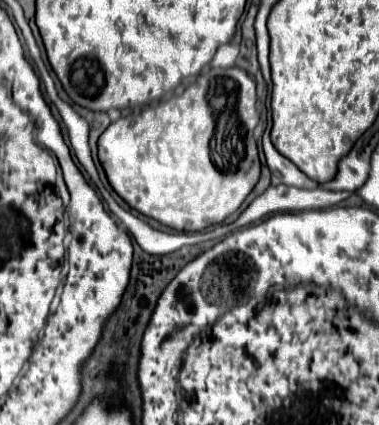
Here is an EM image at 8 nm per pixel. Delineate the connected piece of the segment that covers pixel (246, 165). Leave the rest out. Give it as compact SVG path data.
M231 67L231 69L207 69L203 71L197 81L187 87L181 95L175 95L171 97L169 101L161 101L157 107L147 107L143 109L139 115L127 115L127 117L121 117L117 119L115 123L111 123L99 137L97 141L97 147L99 147L99 161L103 165L103 171L111 183L111 187L115 189L115 193L135 211L171 227L171 229L177 229L177 231L201 231L201 229L207 229L211 225L217 225L221 223L223 219L227 219L231 213L235 213L241 203L247 199L247 195L251 193L251 189L255 187L255 183L259 181L259 175L261 175L261 167L259 167L259 155L257 155L257 143L253 139L253 131L255 131L255 125L259 123L259 115L257 115L257 109L255 109L255 101L257 101L257 93L255 93L255 83L253 79L237 69L237 67Z

